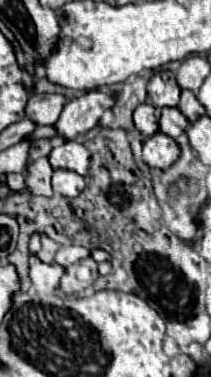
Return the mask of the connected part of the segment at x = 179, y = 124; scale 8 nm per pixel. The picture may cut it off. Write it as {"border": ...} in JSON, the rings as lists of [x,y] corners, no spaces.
{"border":[[[165,107],[163,111],[161,111],[161,117],[159,117],[159,129],[163,131],[163,133],[167,133],[167,135],[171,135],[171,137],[179,137],[185,129],[187,123],[185,123],[185,117],[181,115],[181,111],[179,109],[169,109],[169,107]]]}

